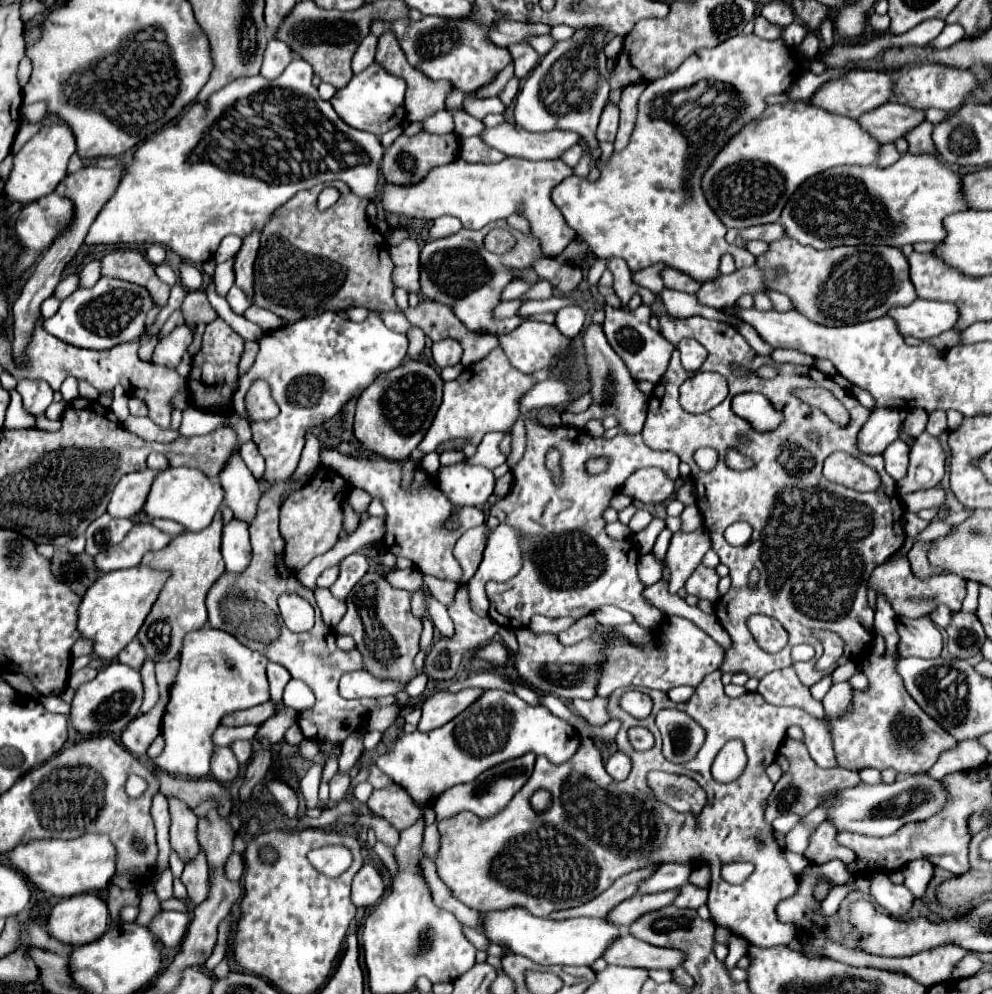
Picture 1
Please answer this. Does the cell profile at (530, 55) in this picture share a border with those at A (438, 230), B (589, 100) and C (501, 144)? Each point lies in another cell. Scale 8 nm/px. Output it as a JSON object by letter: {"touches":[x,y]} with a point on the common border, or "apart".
{"A":"apart","B":{"touches":[532,68]},"C":"apart"}

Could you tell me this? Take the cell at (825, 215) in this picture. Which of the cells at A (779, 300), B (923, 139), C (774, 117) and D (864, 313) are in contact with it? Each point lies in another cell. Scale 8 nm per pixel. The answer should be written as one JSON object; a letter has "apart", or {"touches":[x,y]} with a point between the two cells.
{"A":"apart","B":{"touches":[921,153]},"C":{"touches":[819,173]},"D":{"touches":[839,245]}}

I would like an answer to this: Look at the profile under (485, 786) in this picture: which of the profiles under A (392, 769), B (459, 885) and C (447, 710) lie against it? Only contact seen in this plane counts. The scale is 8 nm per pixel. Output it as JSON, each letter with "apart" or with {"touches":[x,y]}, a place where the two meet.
{"A":{"touches":[482,772]},"B":{"touches":[501,809]},"C":"apart"}

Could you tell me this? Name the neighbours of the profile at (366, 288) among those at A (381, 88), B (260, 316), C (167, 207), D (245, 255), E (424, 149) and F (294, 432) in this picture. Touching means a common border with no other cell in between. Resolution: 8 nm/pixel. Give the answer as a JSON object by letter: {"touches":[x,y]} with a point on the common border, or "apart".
{"A":"apart","B":{"touches":[271,311]},"C":{"touches":[313,187]},"D":{"touches":[253,266]},"E":"apart","F":{"touches":[316,315]}}

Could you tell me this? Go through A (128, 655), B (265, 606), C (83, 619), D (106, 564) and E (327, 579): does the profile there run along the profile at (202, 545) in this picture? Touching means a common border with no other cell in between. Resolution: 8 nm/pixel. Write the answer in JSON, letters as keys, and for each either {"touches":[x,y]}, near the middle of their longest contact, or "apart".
{"A":{"touches":[142,645]},"B":{"touches":[206,596]},"C":{"touches":[157,595]},"D":{"touches":[161,548]},"E":"apart"}

